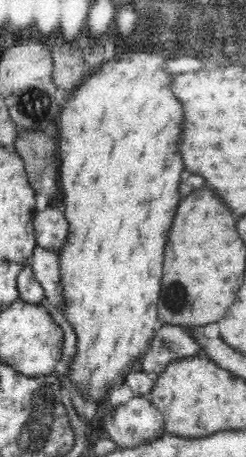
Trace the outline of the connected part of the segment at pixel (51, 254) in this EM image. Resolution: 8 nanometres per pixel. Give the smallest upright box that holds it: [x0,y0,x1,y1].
[30,244,64,309]

